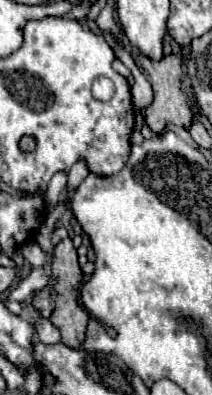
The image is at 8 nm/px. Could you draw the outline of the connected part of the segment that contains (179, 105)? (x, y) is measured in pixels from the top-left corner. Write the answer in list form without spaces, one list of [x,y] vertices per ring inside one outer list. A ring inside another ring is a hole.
[[[140,53],[138,61],[140,61],[140,67],[142,67],[144,75],[148,77],[148,81],[152,83],[152,89],[154,89],[154,99],[144,111],[144,119],[146,119],[148,127],[152,129],[152,133],[160,133],[166,127],[166,123],[174,123],[174,125],[188,129],[192,125],[192,111],[188,105],[188,97],[184,95],[184,91],[180,87],[180,77],[182,77],[180,59],[176,55],[166,55],[160,61],[152,61]]]

